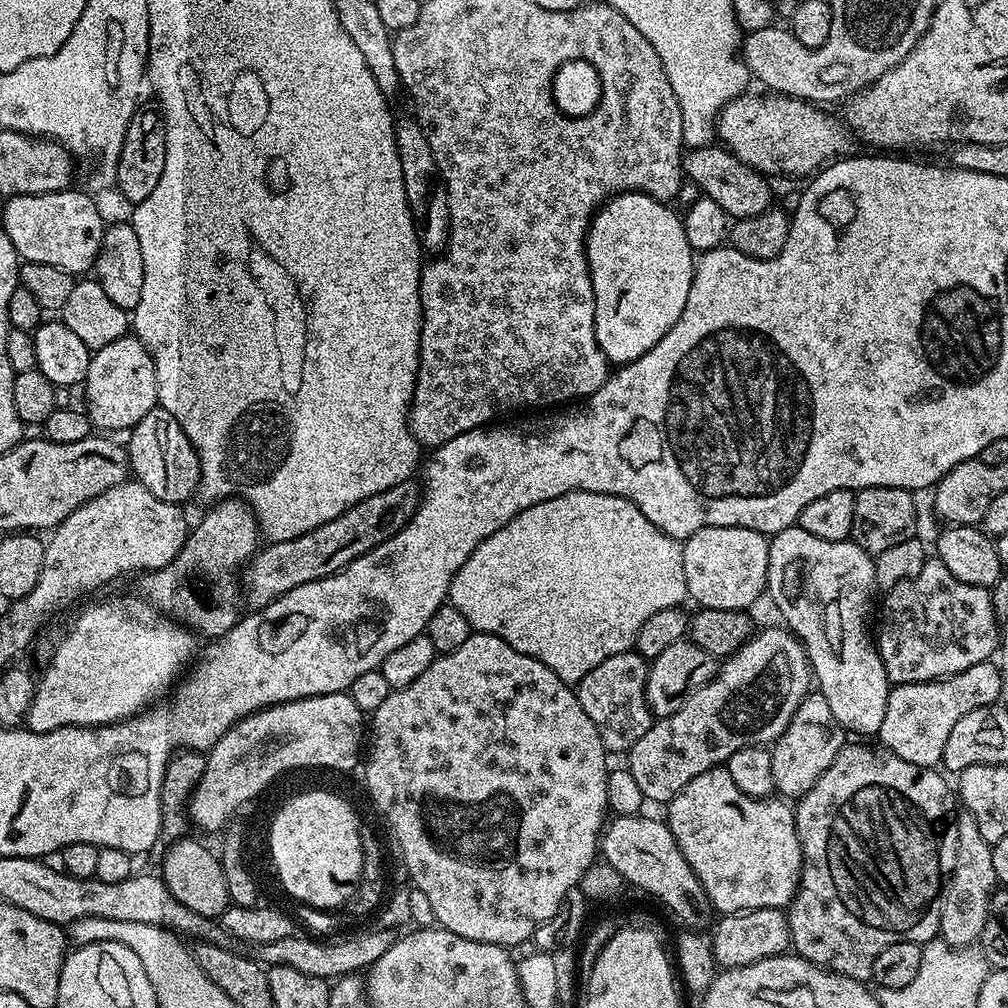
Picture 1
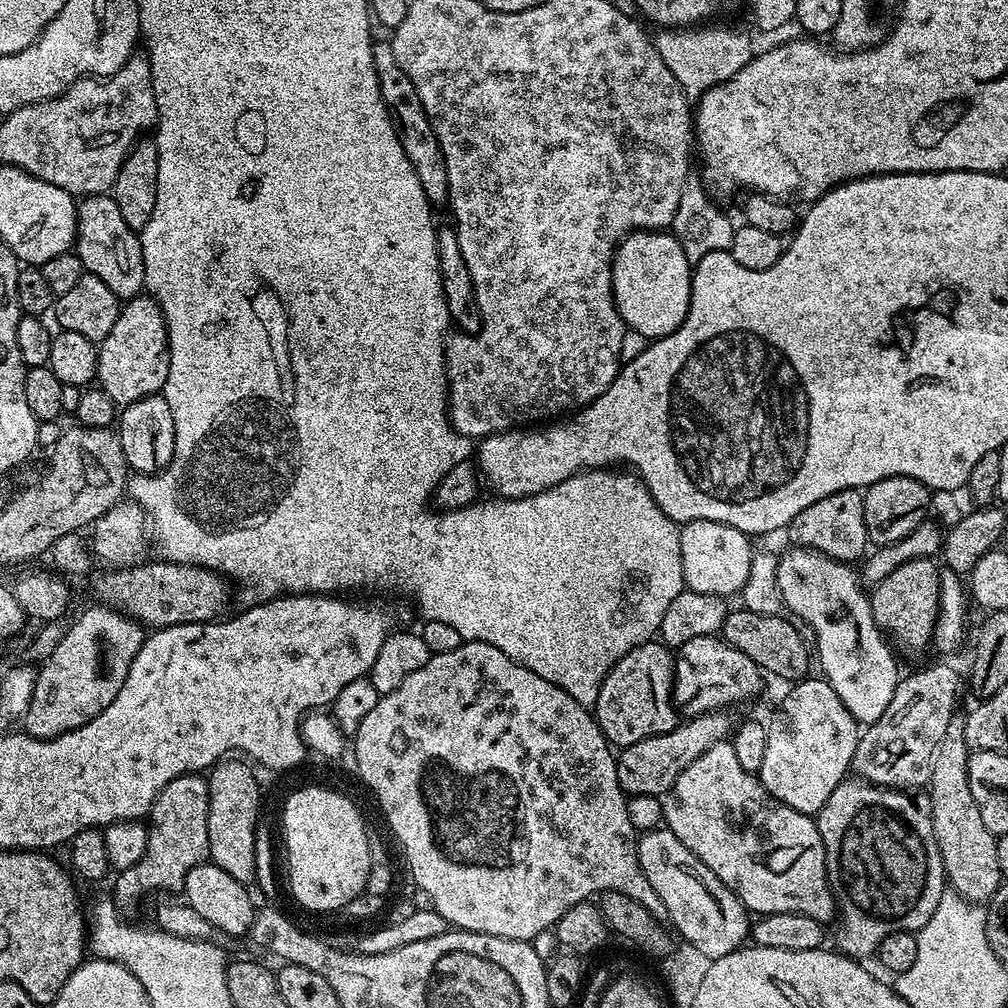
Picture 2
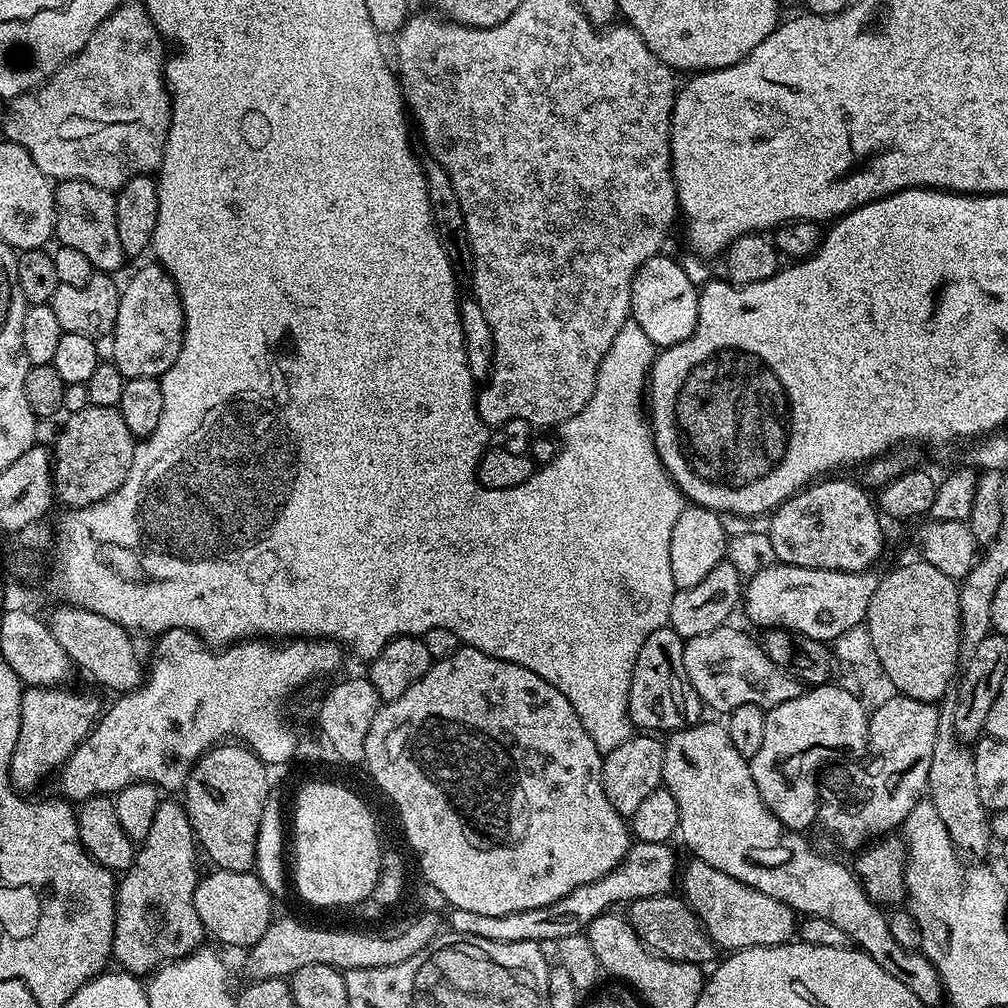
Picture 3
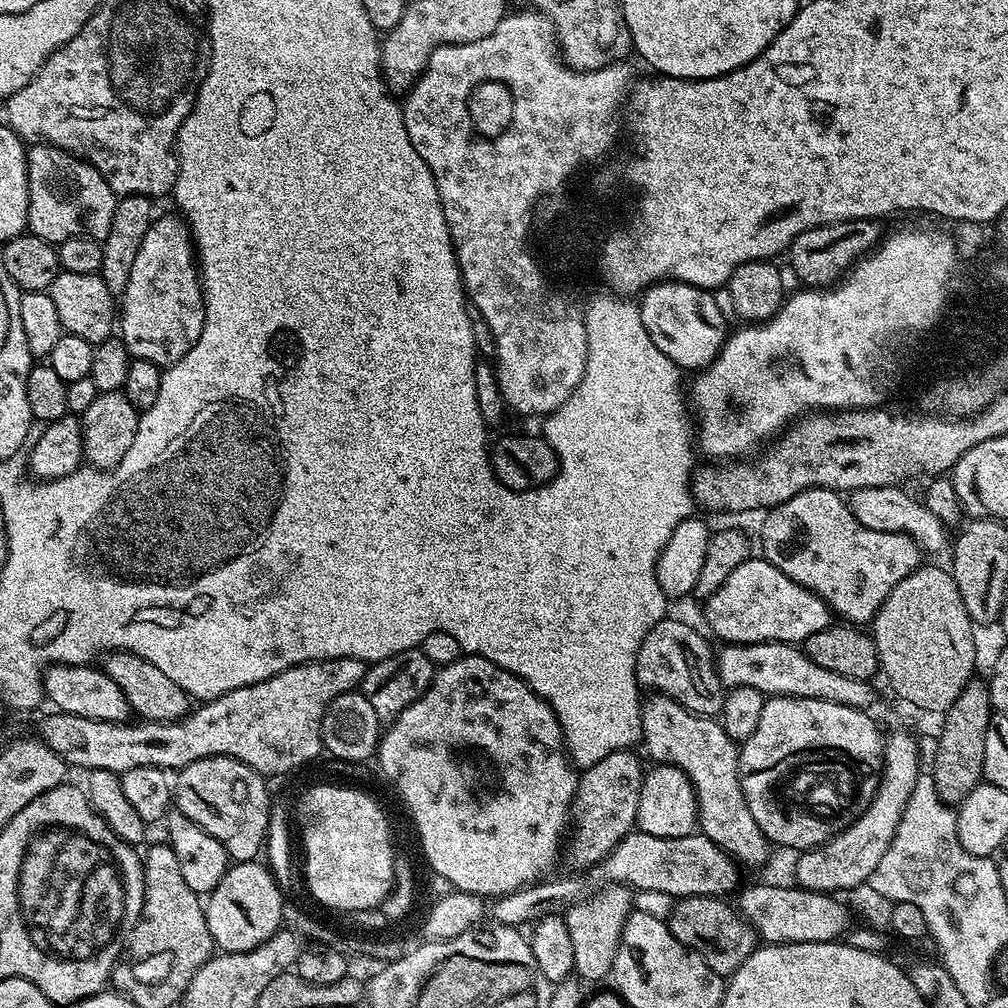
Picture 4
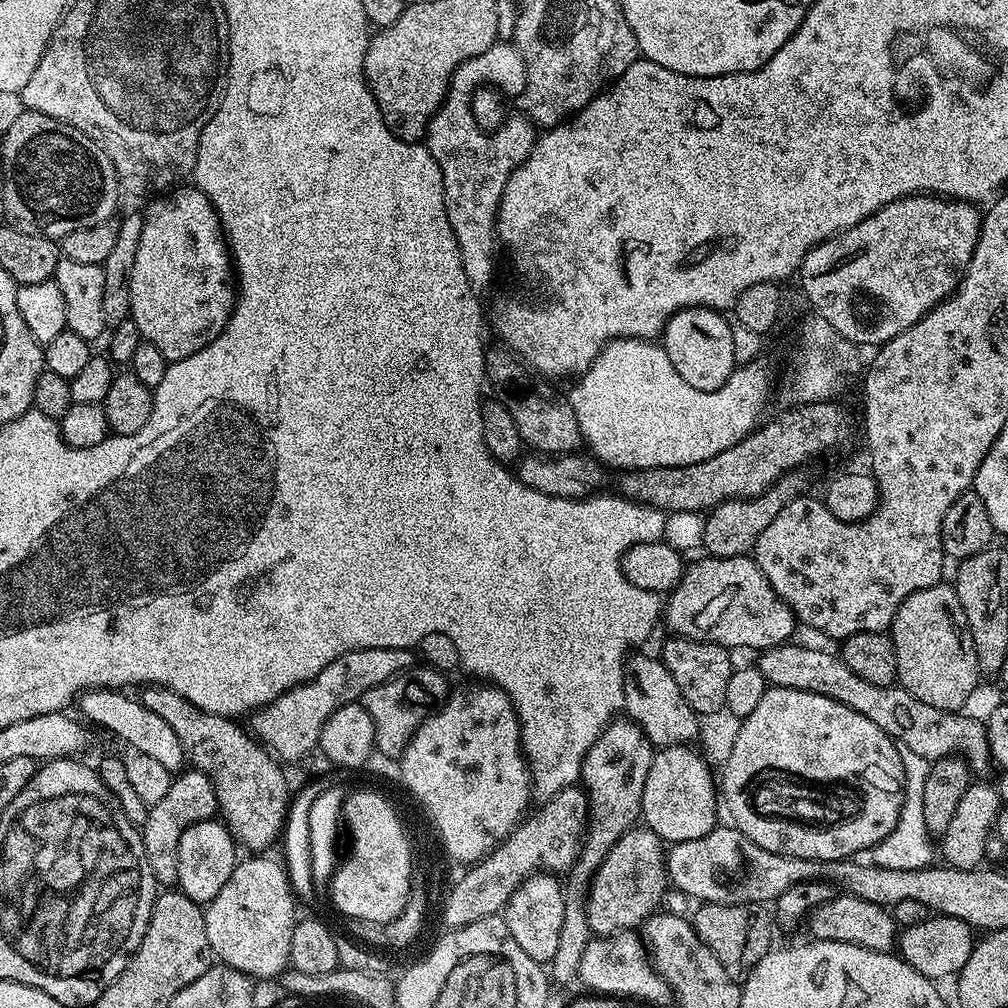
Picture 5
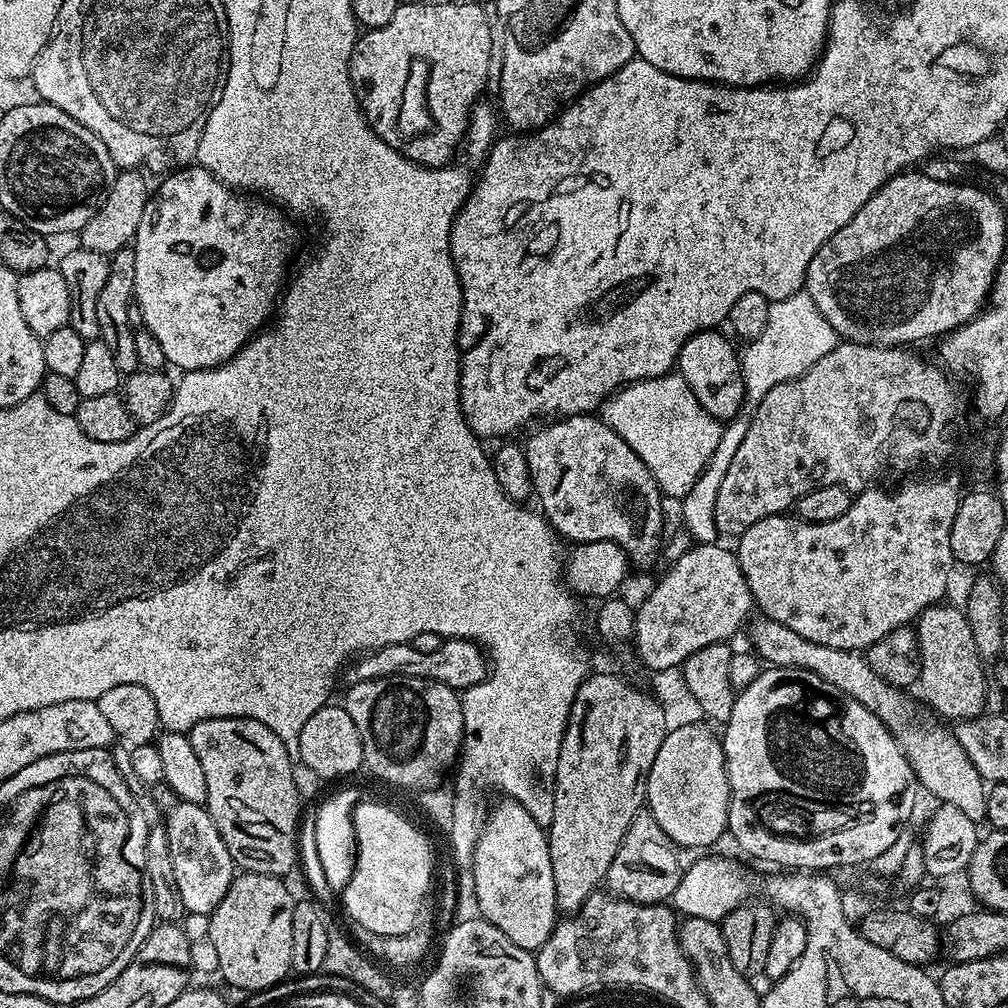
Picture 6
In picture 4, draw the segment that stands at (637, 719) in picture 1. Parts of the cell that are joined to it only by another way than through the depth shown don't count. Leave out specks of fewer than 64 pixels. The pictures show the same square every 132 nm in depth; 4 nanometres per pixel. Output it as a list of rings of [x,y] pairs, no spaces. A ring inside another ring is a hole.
[[[672,619],[660,620],[658,626],[642,638],[642,646],[638,646],[636,682],[649,693],[669,696],[696,716],[719,717],[726,689],[716,673],[716,658],[714,648],[708,645],[709,637],[684,620]]]

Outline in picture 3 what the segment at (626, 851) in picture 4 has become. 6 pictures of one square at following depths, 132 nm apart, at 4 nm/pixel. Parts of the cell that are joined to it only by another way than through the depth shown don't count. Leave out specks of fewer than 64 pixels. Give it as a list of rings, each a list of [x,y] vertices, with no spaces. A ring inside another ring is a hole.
[[[636,842],[631,845],[626,858],[610,874],[598,878],[594,882],[586,882],[586,886],[578,886],[578,890],[570,890],[558,902],[550,902],[550,906],[538,906],[534,910],[518,910],[518,914],[478,914],[475,910],[452,908],[447,913],[446,924],[457,936],[473,936],[474,938],[490,938],[490,942],[534,942],[543,945],[544,940],[558,942],[562,938],[581,935],[588,924],[609,911],[612,904],[627,905],[633,900],[663,896],[673,891],[678,880],[678,864],[676,868],[676,852],[671,843]]]

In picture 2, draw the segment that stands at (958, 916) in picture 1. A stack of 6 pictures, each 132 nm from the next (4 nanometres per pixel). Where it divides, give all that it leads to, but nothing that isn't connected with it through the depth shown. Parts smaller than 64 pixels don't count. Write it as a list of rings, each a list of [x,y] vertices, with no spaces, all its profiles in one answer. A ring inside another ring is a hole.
[[[957,714],[950,718],[950,726],[946,726],[946,734],[942,734],[942,742],[938,742],[938,750],[932,755],[926,794],[932,803],[934,838],[942,854],[944,874],[951,891],[972,904],[983,905],[999,890],[1002,877],[998,870],[998,838],[986,830],[982,813],[974,803],[974,794],[970,794],[969,755],[966,722],[963,715]]]

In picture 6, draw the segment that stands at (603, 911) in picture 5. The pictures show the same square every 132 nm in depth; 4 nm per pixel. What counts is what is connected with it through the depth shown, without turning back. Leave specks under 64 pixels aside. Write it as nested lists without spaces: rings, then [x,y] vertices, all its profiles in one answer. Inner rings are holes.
[[[642,810],[630,822],[622,838],[622,846],[618,846],[614,862],[610,862],[610,870],[606,877],[607,891],[613,896],[620,896],[623,900],[633,900],[639,904],[662,904],[671,901],[684,873],[680,855],[681,849],[666,834],[666,830],[658,826],[651,812]]]

